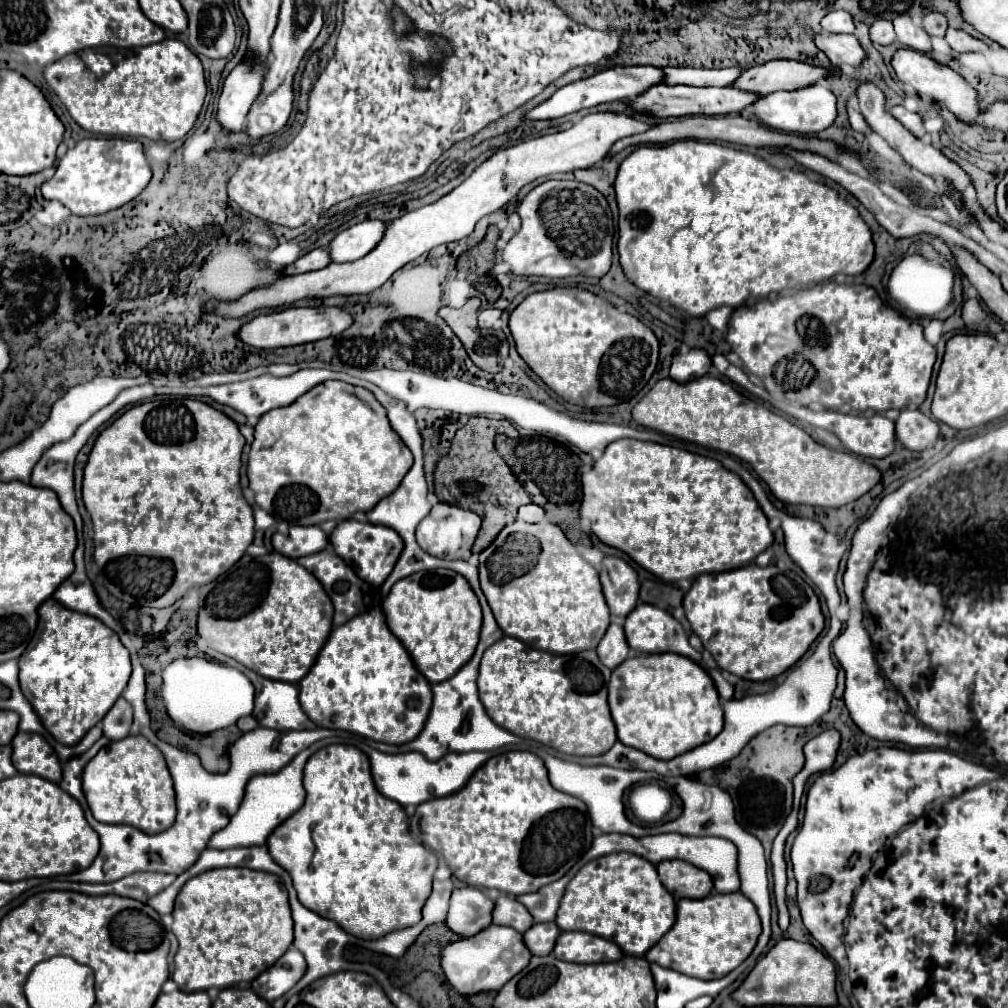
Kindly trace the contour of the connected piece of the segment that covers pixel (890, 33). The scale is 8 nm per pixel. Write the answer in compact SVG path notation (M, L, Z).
M876 20L872 26L870 26L870 40L874 44L892 44L896 40L894 36L894 28L892 28L892 22L890 20Z

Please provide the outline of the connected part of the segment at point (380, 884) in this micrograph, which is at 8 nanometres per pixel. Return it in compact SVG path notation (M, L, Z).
M346 744L326 746L306 762L304 788L304 806L268 836L270 854L292 876L298 900L308 910L334 920L358 938L380 938L418 924L422 904L432 892L432 876L438 860L430 850L410 838L404 808L376 790L368 756Z

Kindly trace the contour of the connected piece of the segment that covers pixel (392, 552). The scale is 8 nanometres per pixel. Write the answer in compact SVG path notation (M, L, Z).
M354 518L342 520L334 528L334 532L330 534L330 544L334 552L338 552L338 556L342 556L342 560L346 560L346 564L350 564L350 568L354 568L354 572L358 572L358 576L362 576L362 580L372 586L380 586L388 578L404 548L402 538L392 528L370 522L358 522Z

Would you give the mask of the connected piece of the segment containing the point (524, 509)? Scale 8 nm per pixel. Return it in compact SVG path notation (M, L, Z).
M538 504L520 506L518 520L524 520L524 522L542 522L544 520L544 510Z

